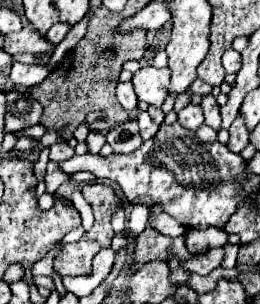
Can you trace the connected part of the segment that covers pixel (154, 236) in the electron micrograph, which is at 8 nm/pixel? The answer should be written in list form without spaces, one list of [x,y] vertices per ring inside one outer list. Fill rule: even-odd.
[[[146,227],[138,237],[136,237],[136,251],[134,251],[134,271],[138,271],[142,265],[146,265],[148,261],[156,261],[156,259],[164,259],[166,255],[174,253],[180,257],[180,261],[190,259],[192,255],[186,251],[184,245],[184,237],[166,237],[158,231],[154,231],[152,227]]]

